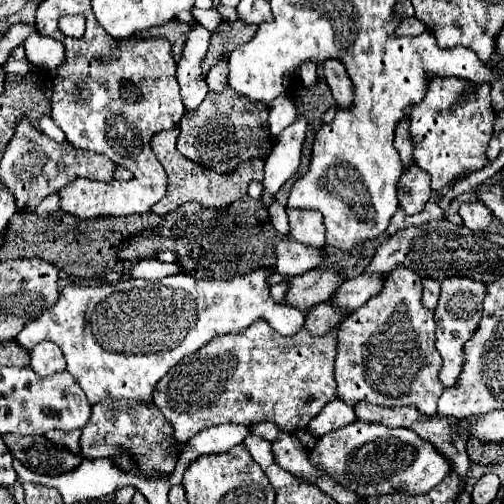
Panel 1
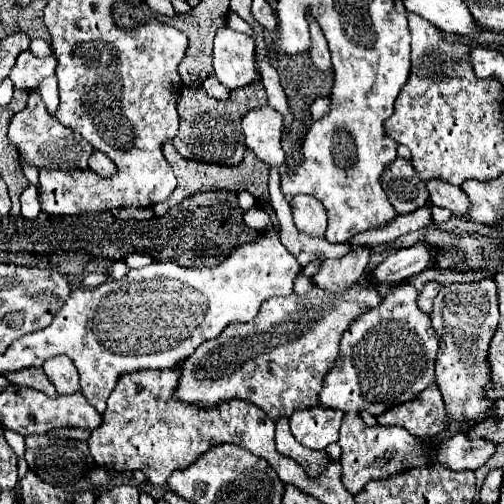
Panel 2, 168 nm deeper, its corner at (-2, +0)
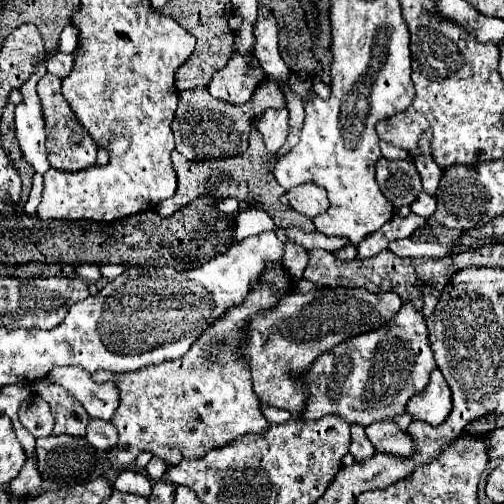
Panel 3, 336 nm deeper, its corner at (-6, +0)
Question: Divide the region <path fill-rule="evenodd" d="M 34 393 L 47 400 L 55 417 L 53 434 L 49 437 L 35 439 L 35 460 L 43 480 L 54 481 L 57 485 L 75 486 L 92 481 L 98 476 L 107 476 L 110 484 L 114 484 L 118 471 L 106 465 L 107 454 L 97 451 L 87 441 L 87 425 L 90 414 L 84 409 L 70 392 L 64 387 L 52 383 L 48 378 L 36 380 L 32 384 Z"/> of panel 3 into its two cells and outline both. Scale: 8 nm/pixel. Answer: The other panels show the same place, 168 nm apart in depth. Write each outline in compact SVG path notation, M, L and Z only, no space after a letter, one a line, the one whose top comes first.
M48 378L33 382L32 389L34 389L34 393L50 404L51 412L55 417L53 434L73 435L82 438L87 436L90 414L70 392L62 386L52 383Z
M55 435L35 439L35 460L43 480L54 481L57 485L75 486L92 481L98 476L107 476L110 484L114 484L118 471L106 465L107 454L97 451L87 438L73 435Z

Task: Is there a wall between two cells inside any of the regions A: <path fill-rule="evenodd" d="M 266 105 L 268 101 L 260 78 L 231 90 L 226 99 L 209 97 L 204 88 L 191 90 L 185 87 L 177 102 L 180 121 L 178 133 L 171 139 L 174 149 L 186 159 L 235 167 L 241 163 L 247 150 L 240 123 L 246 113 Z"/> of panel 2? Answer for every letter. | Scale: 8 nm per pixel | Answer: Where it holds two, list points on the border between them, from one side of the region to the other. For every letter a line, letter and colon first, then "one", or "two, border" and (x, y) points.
A: one

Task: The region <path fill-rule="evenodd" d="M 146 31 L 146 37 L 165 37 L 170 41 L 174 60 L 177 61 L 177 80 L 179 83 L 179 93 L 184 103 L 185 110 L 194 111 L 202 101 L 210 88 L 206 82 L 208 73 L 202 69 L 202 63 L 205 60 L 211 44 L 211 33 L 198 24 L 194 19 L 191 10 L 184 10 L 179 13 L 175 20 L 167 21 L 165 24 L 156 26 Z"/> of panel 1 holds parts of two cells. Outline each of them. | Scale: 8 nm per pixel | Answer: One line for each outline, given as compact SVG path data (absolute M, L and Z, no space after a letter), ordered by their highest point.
M191 10L181 11L176 19L190 24L192 28L185 43L183 57L177 62L177 80L185 110L194 111L210 92L206 82L208 73L202 69L202 63L211 44L211 33L205 26L198 24Z
M175 19L149 30L146 31L146 37L165 37L165 39L170 41L174 60L180 62L180 59L183 57L185 43L188 40L188 34L192 31L191 25L181 23Z

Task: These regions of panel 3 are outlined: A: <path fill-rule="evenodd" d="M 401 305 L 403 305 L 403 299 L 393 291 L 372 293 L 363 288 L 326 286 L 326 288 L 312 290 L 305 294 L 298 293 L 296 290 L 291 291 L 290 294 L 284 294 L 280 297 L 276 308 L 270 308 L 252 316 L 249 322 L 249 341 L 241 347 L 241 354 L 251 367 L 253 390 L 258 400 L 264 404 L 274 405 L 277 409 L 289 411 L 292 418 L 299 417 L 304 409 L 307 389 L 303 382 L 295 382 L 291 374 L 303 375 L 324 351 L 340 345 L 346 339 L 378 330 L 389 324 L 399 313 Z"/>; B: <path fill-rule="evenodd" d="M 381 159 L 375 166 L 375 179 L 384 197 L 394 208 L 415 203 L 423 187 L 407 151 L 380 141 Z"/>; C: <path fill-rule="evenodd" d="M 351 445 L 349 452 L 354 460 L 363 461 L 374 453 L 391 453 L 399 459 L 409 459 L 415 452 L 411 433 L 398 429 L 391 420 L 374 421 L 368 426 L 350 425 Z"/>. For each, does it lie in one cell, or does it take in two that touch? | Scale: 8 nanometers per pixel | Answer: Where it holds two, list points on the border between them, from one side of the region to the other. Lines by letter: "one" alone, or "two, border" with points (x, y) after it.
A: one
B: two, border (382, 157), (396, 159), (409, 159)
C: two, border (365, 426), (364, 432), (376, 452)

